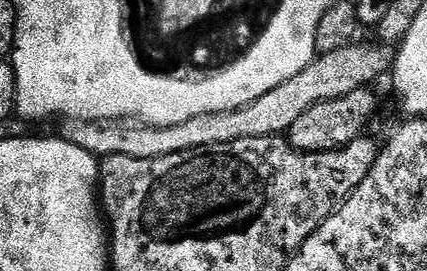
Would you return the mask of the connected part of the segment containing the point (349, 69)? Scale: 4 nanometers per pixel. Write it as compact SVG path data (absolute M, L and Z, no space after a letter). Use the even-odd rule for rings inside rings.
M355 41L344 49L336 49L327 55L318 55L296 77L288 77L284 85L276 85L264 97L256 97L240 109L224 113L200 113L192 121L180 121L180 125L154 127L138 119L67 119L61 125L61 138L72 145L80 145L95 157L123 155L137 159L168 157L172 153L184 153L188 149L204 149L208 145L228 145L228 141L244 141L248 137L285 136L303 113L312 105L332 101L352 93L352 89L370 87L393 68L396 55L389 46L378 41L361 43Z

